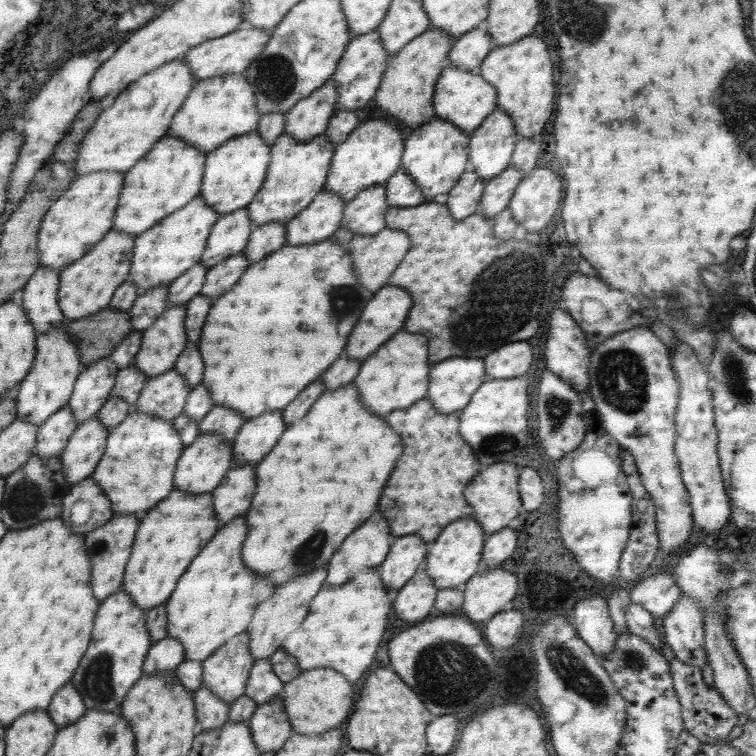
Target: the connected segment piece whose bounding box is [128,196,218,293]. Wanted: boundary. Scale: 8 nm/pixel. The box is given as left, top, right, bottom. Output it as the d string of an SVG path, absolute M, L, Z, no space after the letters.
M202 196L193 198L180 210L168 214L152 229L133 238L134 256L130 263L128 279L134 282L140 293L152 290L154 286L169 285L178 276L184 274L188 268L200 262L212 226L217 220L218 212L206 206Z

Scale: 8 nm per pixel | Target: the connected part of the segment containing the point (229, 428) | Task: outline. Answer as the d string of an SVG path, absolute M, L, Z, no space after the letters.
M214 406L198 424L201 434L216 434L224 442L233 442L242 423L244 423L242 416L236 414L234 410Z

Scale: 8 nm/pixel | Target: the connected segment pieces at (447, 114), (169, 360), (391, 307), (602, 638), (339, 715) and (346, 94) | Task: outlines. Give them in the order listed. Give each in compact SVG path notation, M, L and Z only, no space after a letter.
M448 65L445 70L442 70L436 82L432 106L438 119L450 122L462 132L471 134L497 108L496 93L496 90L488 85L479 74L471 74Z
M186 304L170 306L156 318L152 326L142 331L141 347L133 361L147 380L174 369L176 359L188 344L184 317Z
M384 286L382 290L378 290L374 294L374 298L366 304L356 328L352 330L352 334L348 338L348 346L344 352L346 356L352 360L363 361L370 354L376 352L379 346L390 340L392 334L396 334L404 326L404 320L406 320L410 306L412 306L412 298L404 290L398 290L392 286Z
M588 594L576 602L574 620L578 636L595 655L605 656L614 649L617 633L610 618L608 604L600 594Z
M314 668L301 672L284 684L282 697L284 710L288 714L293 732L302 736L322 734L326 730L339 728L340 724L348 718L354 704L352 684L348 684L348 680L332 668Z
M372 30L368 34L356 36L346 46L346 51L340 58L336 71L331 77L331 82L337 91L335 111L355 111L358 108L363 108L375 98L382 74L386 71L389 60L389 56L383 50L379 40L378 30Z

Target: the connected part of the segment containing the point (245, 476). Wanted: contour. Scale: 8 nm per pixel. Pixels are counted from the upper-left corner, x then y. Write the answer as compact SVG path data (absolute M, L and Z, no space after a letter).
M232 466L226 472L224 480L211 492L216 520L220 522L220 526L248 512L248 506L256 490L254 468L254 466L242 466L242 468Z

